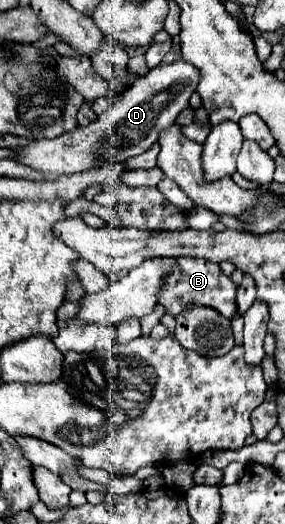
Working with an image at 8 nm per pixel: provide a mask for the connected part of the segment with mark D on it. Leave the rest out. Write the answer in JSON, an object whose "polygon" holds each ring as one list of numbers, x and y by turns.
{"polygon":[[178,59,174,63,160,63,158,67,150,69,148,75,136,79,108,113,100,115,86,127,76,127,76,131,72,133,64,133,56,139,38,139,24,149,16,149,18,161,42,173,68,175,140,155,158,141,160,131,172,127,176,117,190,107,190,97,196,91,198,83,200,69,192,67,184,59]]}

